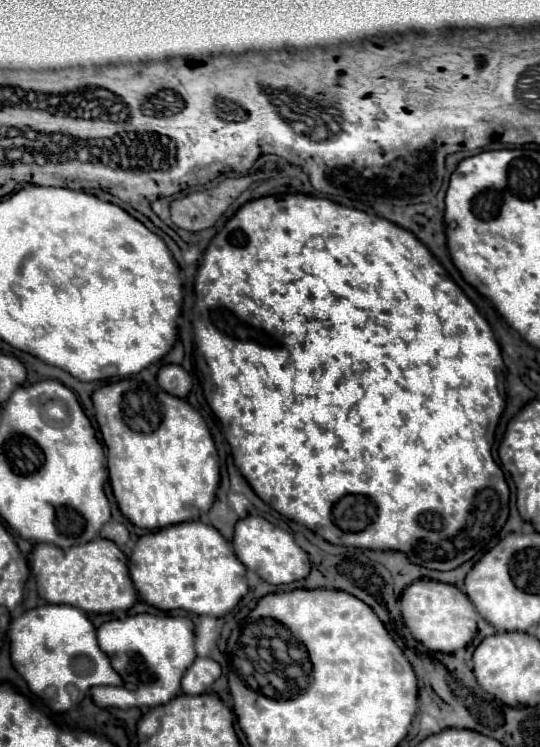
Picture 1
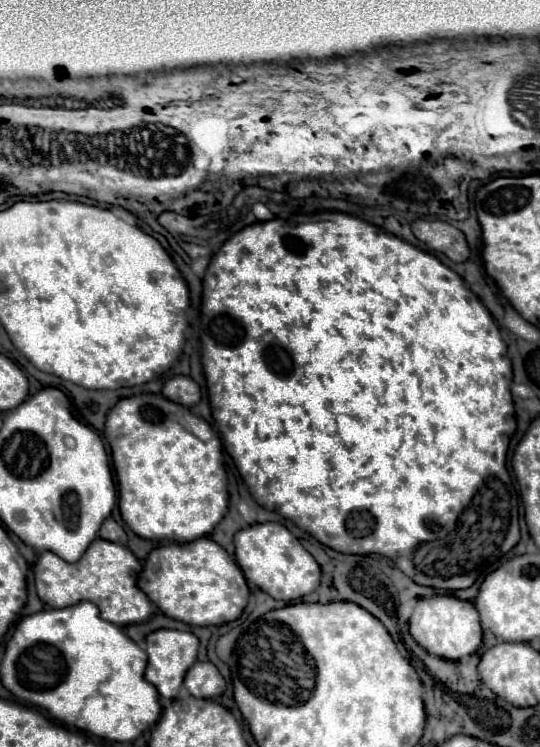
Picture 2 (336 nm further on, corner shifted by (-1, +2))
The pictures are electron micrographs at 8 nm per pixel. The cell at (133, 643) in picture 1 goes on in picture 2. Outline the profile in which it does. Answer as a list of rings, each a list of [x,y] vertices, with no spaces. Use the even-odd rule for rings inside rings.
[[[156,630],[146,638],[146,652],[148,652],[148,668],[146,680],[150,680],[162,698],[176,698],[188,668],[196,662],[198,652],[198,638],[192,632],[182,630]]]

